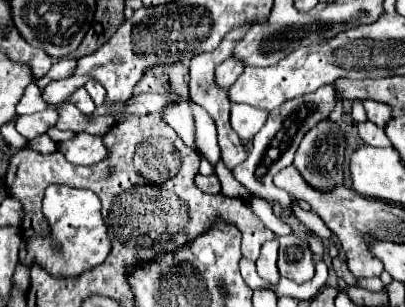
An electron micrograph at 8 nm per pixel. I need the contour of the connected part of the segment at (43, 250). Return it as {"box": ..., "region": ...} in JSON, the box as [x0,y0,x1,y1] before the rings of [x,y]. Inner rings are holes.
{"box":[19,185,109,277],"region":[[[51,185],[43,197],[43,213],[49,221],[50,233],[47,237],[23,241],[19,249],[21,265],[41,265],[47,269],[47,273],[55,273],[55,277],[77,277],[83,271],[89,271],[99,265],[109,255],[107,225],[101,215],[101,201],[94,192],[64,185]]]}

